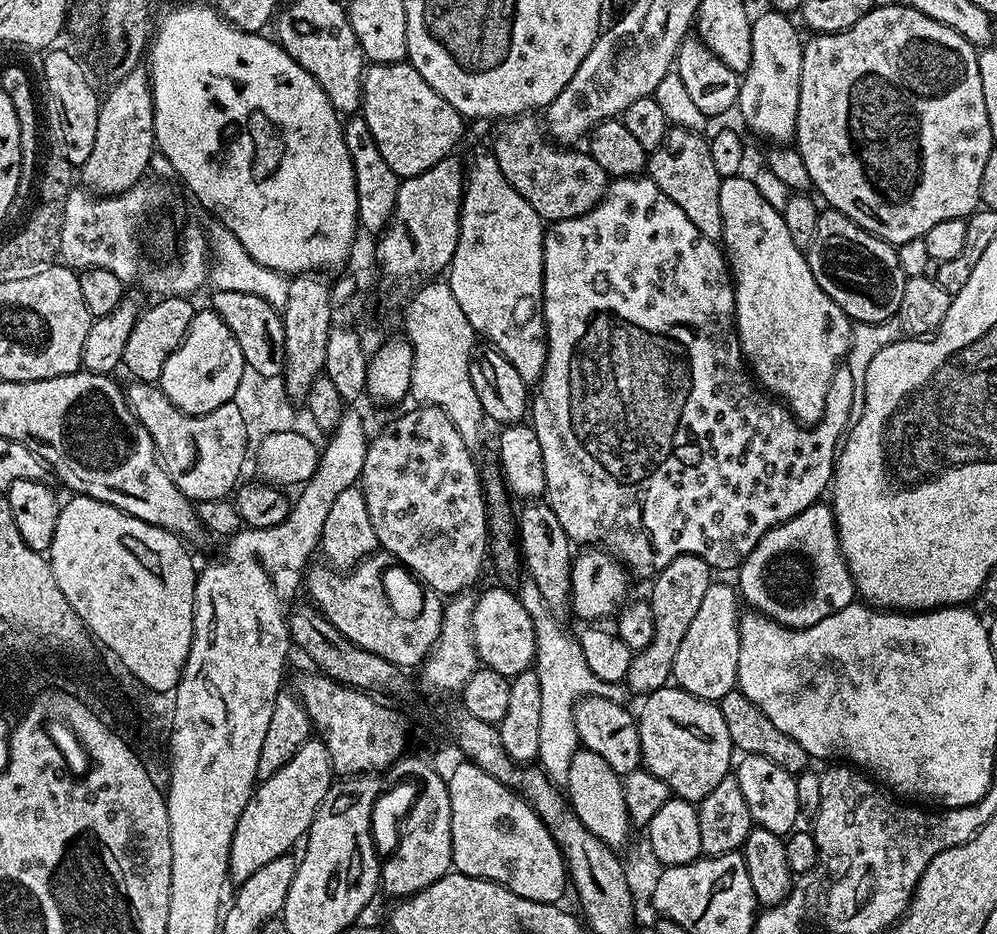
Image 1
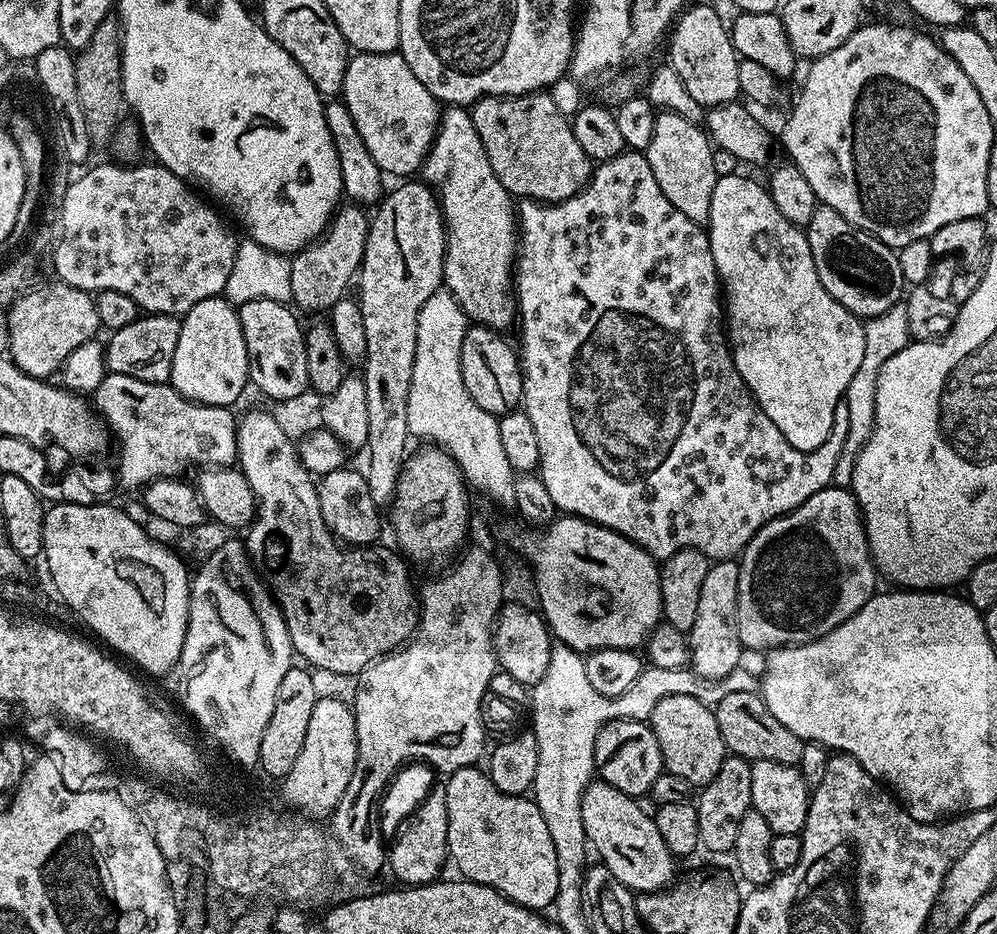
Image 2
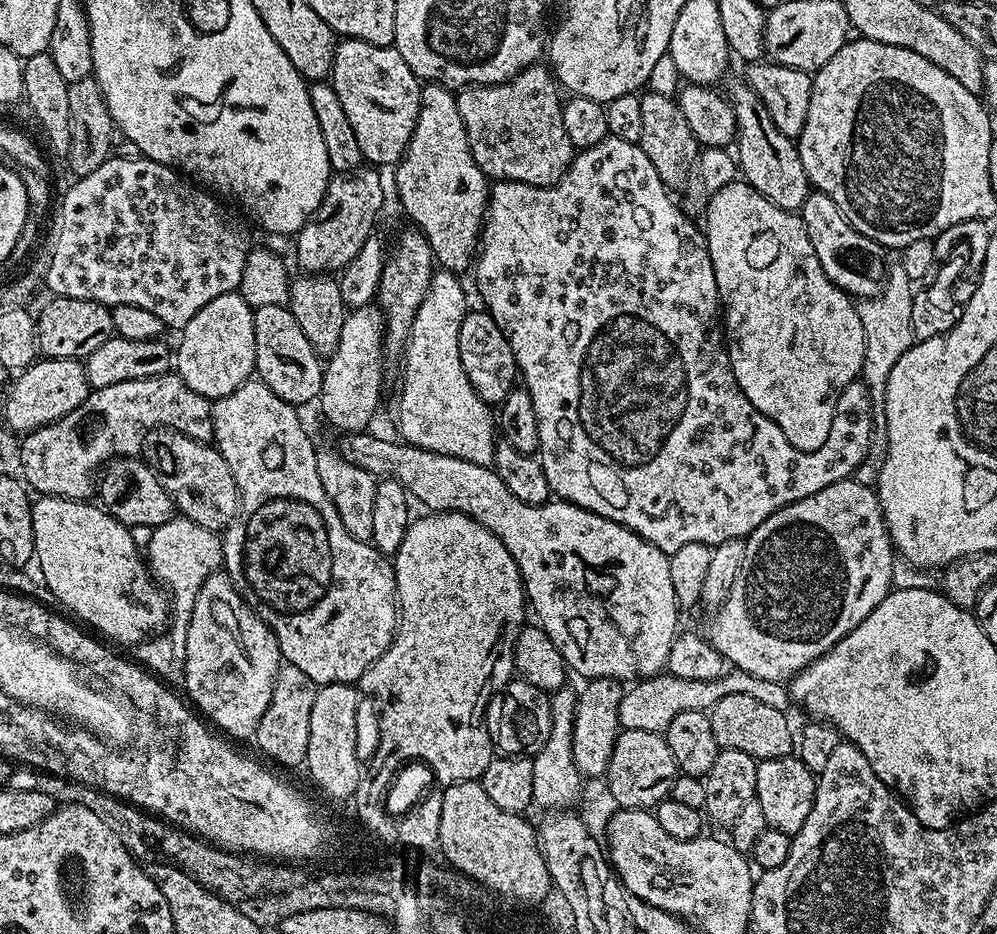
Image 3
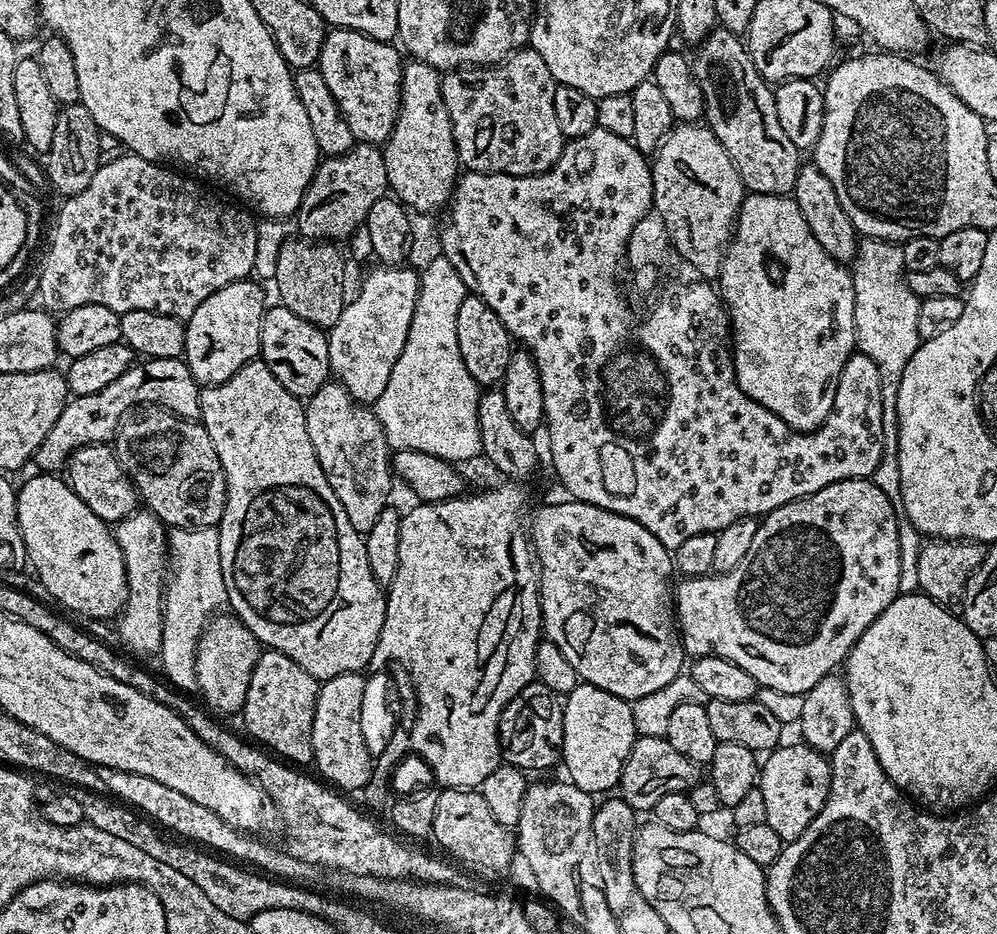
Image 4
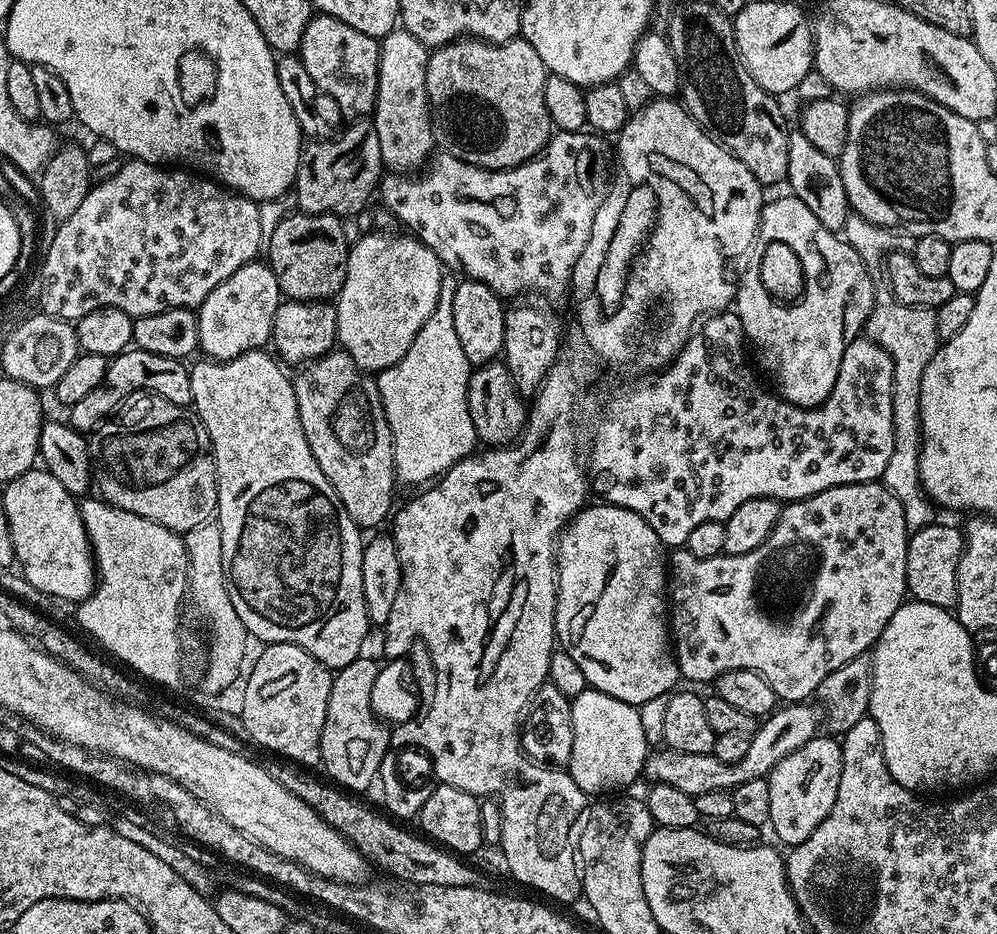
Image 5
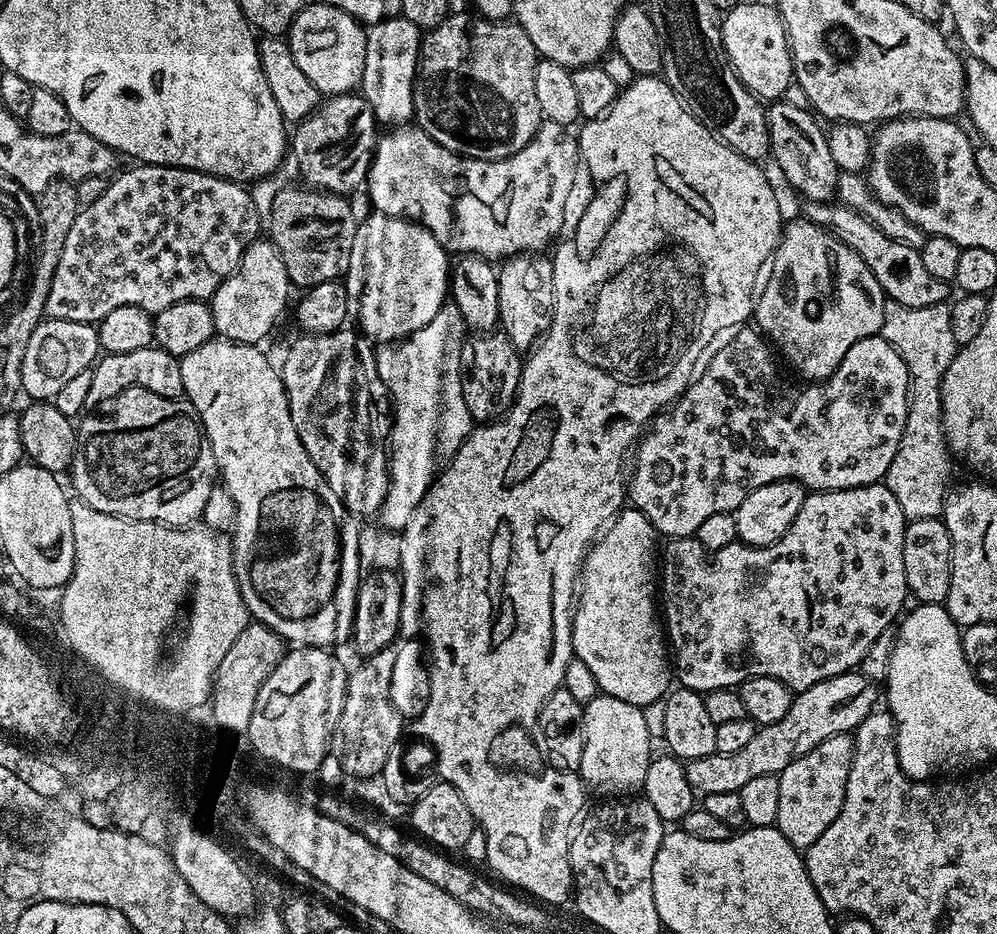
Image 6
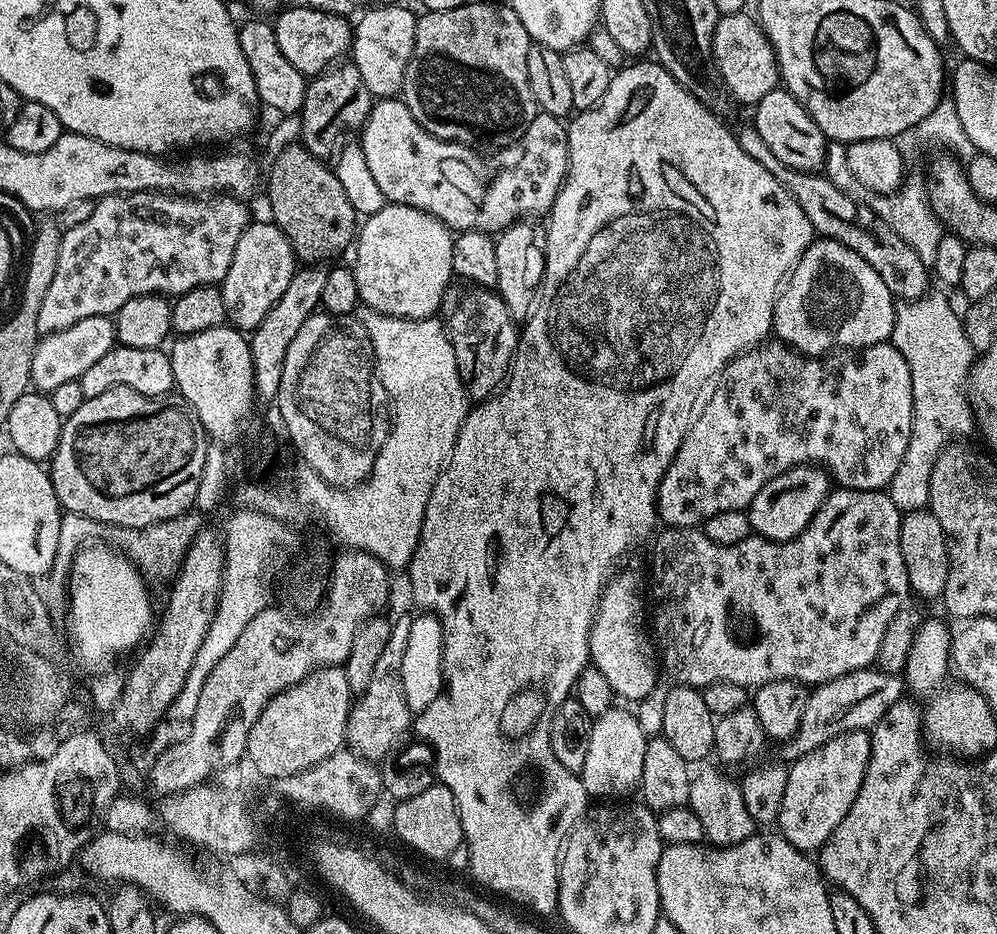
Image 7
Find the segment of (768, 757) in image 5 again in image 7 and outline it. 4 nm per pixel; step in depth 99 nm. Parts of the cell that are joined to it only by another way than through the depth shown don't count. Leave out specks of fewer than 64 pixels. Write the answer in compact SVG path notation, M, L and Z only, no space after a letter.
M875 666L859 668L850 674L828 680L825 684L815 685L808 693L806 710L798 730L791 738L783 741L783 759L788 762L797 760L843 732L871 730L880 721L882 714L886 714L894 702L902 699L905 692L906 684L900 676L886 674Z

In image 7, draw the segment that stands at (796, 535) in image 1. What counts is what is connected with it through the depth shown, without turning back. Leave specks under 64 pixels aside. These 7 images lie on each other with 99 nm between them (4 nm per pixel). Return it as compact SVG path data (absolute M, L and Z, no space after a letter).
M837 487L829 491L818 514L814 514L806 530L802 530L802 534L798 534L793 540L777 542L753 534L738 542L738 546L718 546L710 542L710 538L706 538L703 530L665 527L664 533L655 537L656 545L652 548L652 600L650 596L650 624L662 657L663 671L665 668L666 671L673 672L680 679L677 681L689 688L703 690L707 684L714 682L738 682L738 686L752 690L771 680L799 680L805 686L825 684L842 674L875 665L882 638L886 634L886 626L890 626L890 618L894 618L894 614L905 607L907 600L904 599L909 599L910 596L906 562L902 562L900 545L901 515L898 506L894 506L894 502L888 497L887 491L860 492L857 488Z

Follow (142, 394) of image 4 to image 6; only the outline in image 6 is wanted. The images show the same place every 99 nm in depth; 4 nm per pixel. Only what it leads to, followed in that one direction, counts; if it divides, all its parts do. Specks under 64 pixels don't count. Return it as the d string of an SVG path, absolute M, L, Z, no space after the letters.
M149 346L142 350L130 350L130 354L104 354L97 359L91 369L90 394L86 394L86 405L89 409L99 404L115 401L127 388L145 388L154 390L154 394L162 394L162 398L179 400L184 396L182 386L182 370L177 356L164 348Z

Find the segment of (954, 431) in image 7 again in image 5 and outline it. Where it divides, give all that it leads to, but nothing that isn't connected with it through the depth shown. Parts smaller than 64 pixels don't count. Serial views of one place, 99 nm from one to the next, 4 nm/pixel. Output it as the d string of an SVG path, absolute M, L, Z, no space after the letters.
M880 290L864 323L863 335L874 341L886 354L890 354L890 362L894 366L894 382L892 383L892 417L894 418L894 450L890 454L890 462L886 462L886 470L882 477L885 488L902 502L902 514L906 514L906 526L909 533L930 526L937 519L934 507L924 489L920 487L920 383L922 370L926 362L934 358L940 335L936 329L936 314L929 307L904 305L891 290Z

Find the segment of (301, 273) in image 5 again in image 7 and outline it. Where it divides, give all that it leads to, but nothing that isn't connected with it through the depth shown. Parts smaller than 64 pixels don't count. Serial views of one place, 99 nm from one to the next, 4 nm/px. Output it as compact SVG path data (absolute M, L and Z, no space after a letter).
M297 142L287 145L282 154L278 154L276 159L271 161L272 169L267 169L266 184L268 180L268 208L272 211L271 223L277 224L282 230L282 234L288 236L288 241L292 247L292 252L301 265L324 264L335 258L339 252L349 251L350 245L358 235L358 215L346 198L346 191L336 177L335 171L328 168L323 159L310 150L306 150L304 145Z

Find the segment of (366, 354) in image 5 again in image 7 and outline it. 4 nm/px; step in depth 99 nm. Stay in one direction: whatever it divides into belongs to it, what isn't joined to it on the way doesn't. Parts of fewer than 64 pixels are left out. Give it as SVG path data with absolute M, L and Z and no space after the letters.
M386 203L382 210L359 225L354 241L356 261L350 264L358 282L360 304L384 316L407 320L435 317L444 301L444 292L453 283L453 233L429 212L405 204Z

